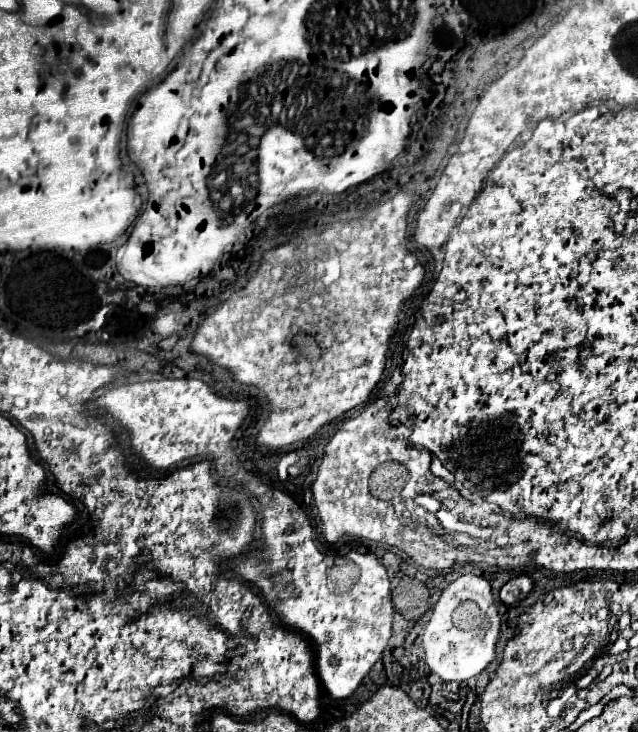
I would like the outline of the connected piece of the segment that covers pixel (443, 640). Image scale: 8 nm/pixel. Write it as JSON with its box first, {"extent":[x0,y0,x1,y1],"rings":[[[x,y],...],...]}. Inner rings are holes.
{"extent":[422,573,502,683],"rings":[[[470,573],[458,577],[442,591],[422,635],[424,659],[430,671],[442,677],[444,681],[456,683],[480,675],[492,661],[496,661],[500,625],[502,621],[494,603],[490,583],[484,577]]]}

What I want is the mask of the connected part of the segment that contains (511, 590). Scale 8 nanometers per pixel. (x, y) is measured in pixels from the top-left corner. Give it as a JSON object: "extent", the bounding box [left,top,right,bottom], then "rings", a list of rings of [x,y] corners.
{"extent":[500,575,532,607],"rings":[[[520,575],[502,587],[500,599],[502,599],[502,603],[506,603],[510,607],[510,605],[516,605],[518,601],[522,601],[530,591],[532,591],[532,579],[526,575]]]}

